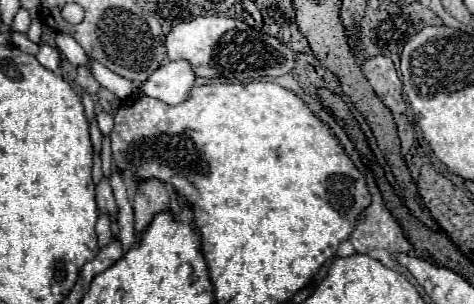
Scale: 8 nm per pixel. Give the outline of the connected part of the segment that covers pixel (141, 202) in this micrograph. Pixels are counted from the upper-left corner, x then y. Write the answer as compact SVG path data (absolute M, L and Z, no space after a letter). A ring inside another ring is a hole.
M154 177L138 181L132 207L134 207L136 231L142 233L142 229L146 229L146 225L152 221L154 213L170 209L170 187Z

